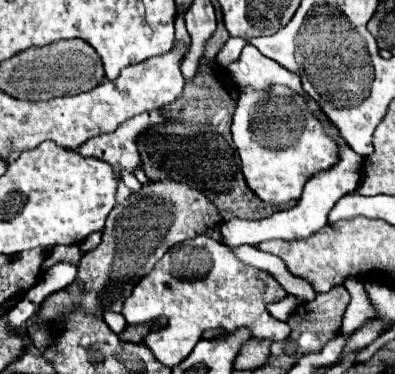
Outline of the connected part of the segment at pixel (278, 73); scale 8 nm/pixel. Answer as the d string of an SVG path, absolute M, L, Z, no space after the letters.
M245 45L241 57L225 67L239 87L267 89L271 85L287 85L297 93L303 93L299 77L283 69L279 63L267 59L253 45Z

